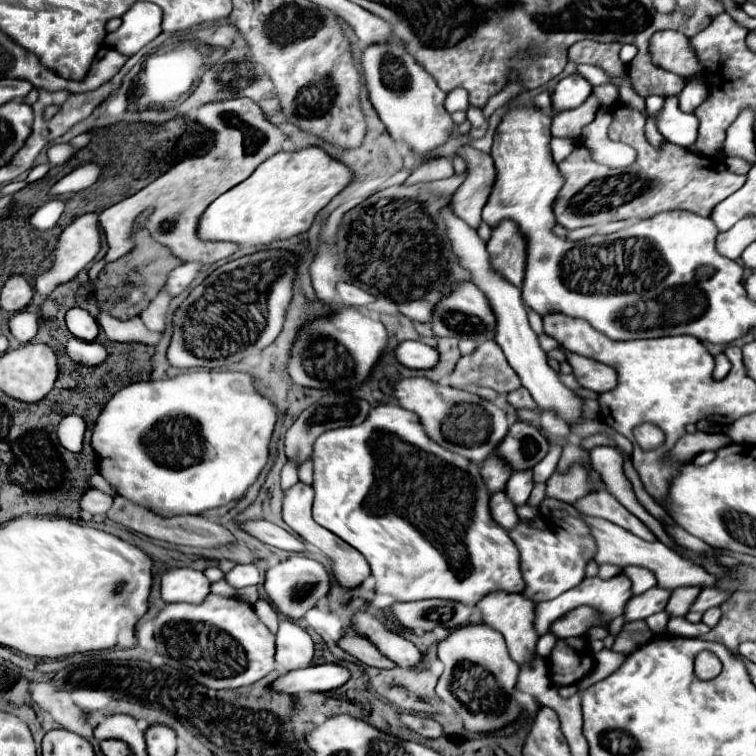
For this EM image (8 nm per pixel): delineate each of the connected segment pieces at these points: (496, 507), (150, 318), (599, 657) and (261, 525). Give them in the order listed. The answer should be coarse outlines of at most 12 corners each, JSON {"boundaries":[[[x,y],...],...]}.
{"boundaries":[[[505,491],[491,497],[491,513],[505,529],[519,523],[517,505]],[[165,289],[143,313],[147,329],[163,331],[171,299]],[[603,649],[593,655],[595,671],[577,683],[579,691],[611,675],[623,655]],[[265,519],[239,525],[255,539],[285,551],[307,551],[295,535]]]}

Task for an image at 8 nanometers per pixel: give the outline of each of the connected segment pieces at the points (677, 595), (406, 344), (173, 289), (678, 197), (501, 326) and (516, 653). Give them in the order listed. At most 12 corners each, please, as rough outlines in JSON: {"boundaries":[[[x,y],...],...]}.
{"boundaries":[[[681,587],[671,593],[665,611],[685,617],[699,587]],[[403,341],[395,355],[409,369],[433,369],[439,351]],[[201,263],[179,265],[171,271],[165,289],[173,297],[197,277]],[[615,107],[609,139],[637,149],[611,169],[585,147],[561,161],[567,229],[669,209],[711,217],[745,177],[721,159],[645,139]],[[449,207],[449,239],[497,317],[495,341],[539,409],[567,425],[583,399],[565,387],[529,327],[521,291]],[[517,593],[479,601],[485,625],[499,631],[509,657],[535,657],[535,603]]]}

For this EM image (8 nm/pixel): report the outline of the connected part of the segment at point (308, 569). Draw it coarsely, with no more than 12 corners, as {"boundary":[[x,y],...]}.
{"boundary":[[289,557],[271,567],[265,591],[301,619],[329,591],[325,567]]}

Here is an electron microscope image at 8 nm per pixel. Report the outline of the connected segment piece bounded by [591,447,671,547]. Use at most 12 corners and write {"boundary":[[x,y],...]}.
{"boundary":[[595,447],[593,469],[607,491],[671,547],[661,521],[637,501],[619,447]]}

